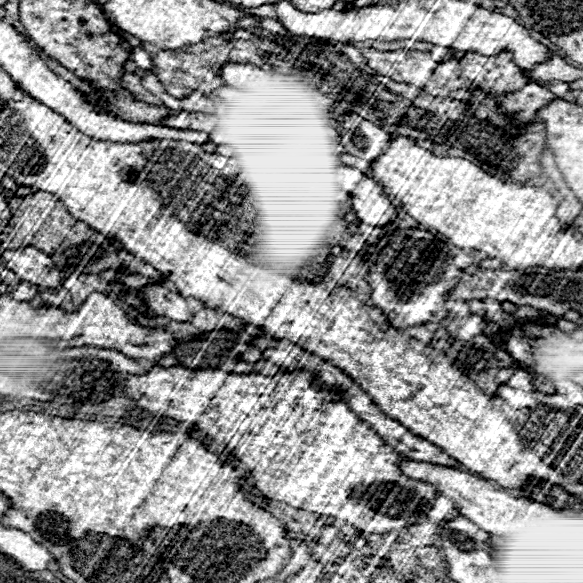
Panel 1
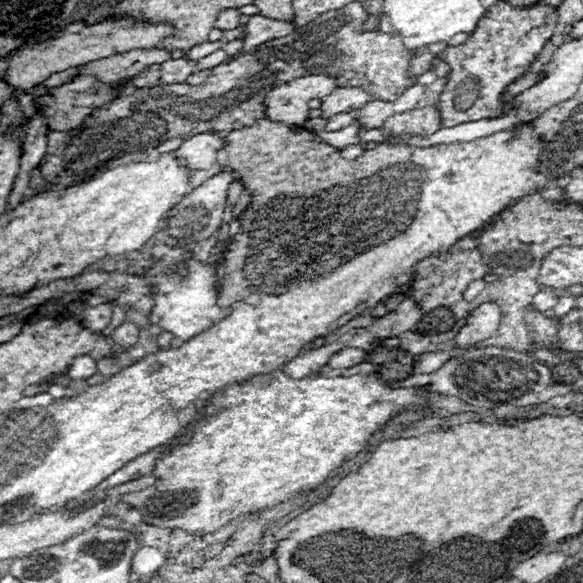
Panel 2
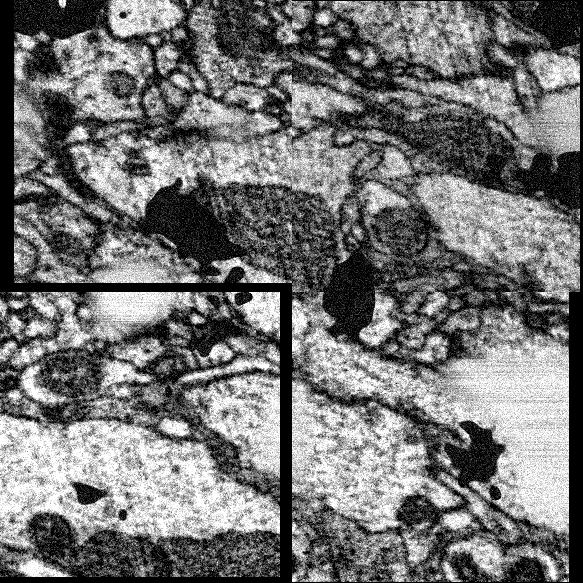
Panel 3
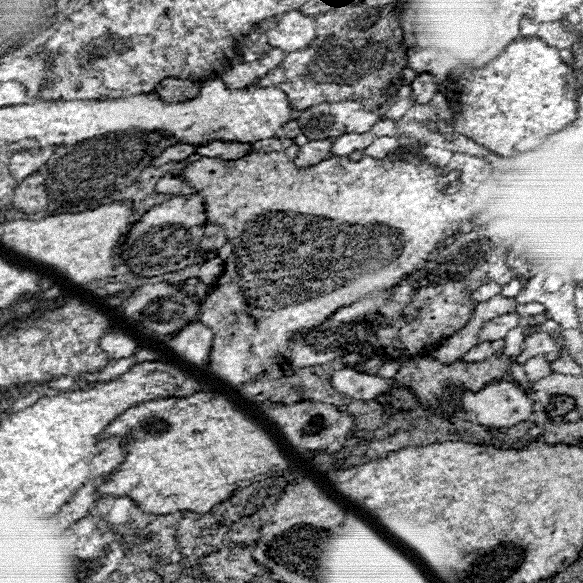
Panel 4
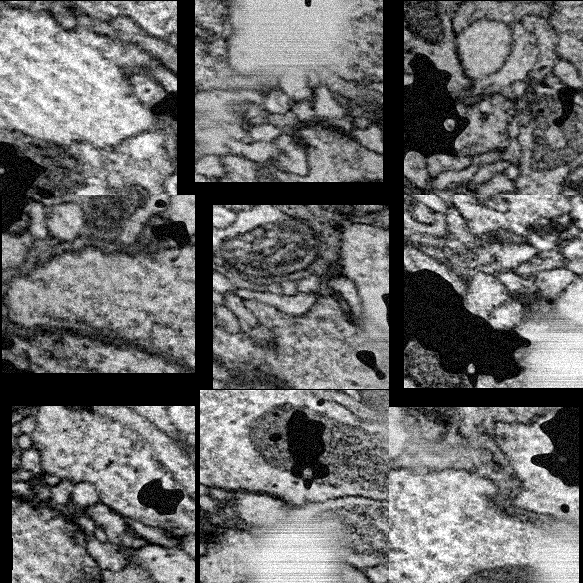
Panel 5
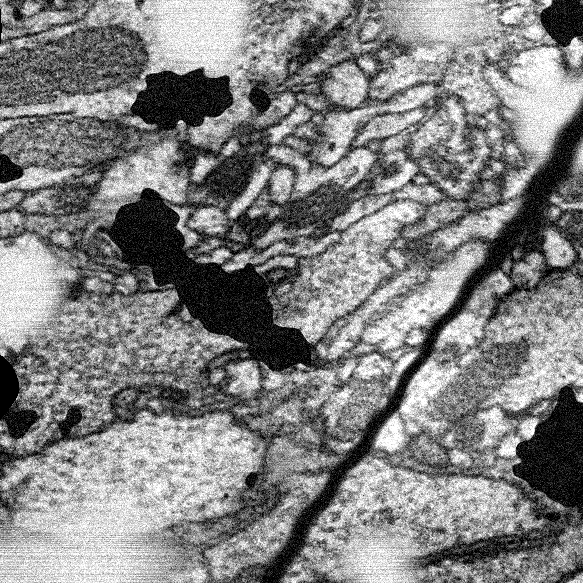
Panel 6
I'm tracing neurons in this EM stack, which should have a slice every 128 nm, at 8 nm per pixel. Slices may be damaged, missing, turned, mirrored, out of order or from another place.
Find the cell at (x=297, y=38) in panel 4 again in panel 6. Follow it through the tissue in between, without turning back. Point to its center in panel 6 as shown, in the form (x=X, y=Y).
(x=346, y=86)

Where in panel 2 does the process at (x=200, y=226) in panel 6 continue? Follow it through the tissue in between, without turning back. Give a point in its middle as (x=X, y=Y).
(x=198, y=153)

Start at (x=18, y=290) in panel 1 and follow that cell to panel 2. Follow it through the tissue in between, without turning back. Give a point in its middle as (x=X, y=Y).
(x=546, y=300)

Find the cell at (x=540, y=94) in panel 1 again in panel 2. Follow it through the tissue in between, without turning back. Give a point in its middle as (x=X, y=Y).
(x=65, y=108)

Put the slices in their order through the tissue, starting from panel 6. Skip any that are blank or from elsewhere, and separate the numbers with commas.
6, 5, 4, 3, 2, 1

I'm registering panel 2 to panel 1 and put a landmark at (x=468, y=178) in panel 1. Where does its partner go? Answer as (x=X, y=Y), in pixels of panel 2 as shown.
(x=114, y=178)

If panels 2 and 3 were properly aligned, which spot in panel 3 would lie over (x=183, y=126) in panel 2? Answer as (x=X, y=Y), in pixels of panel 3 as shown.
(x=396, y=126)

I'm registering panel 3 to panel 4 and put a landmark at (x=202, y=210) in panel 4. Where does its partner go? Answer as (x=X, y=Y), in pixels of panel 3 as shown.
(x=370, y=201)

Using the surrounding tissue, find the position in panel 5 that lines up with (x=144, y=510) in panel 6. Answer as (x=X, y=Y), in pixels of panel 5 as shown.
(x=46, y=114)

